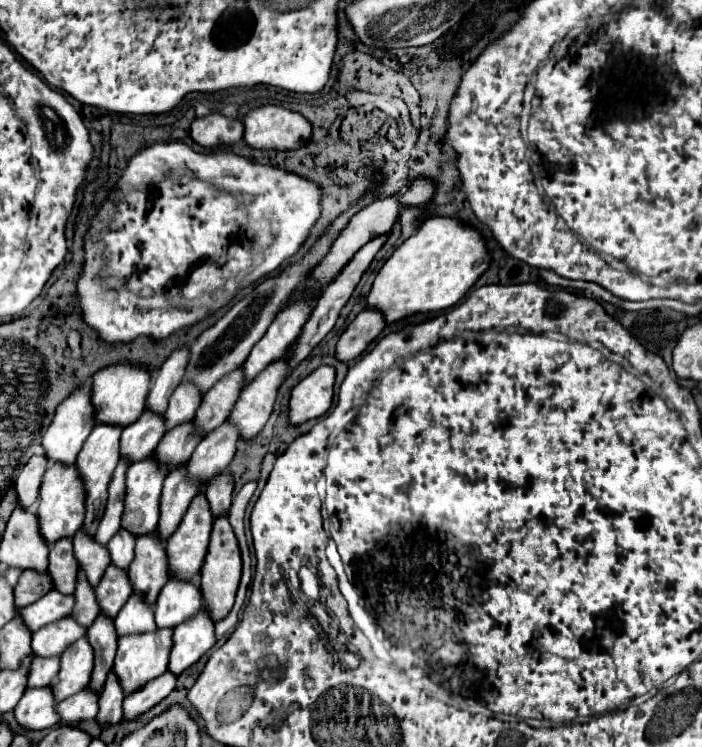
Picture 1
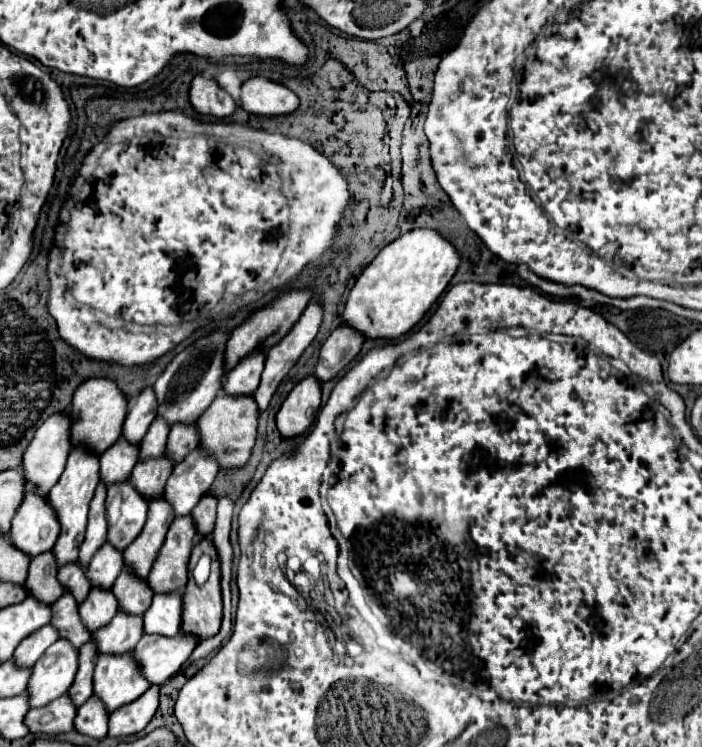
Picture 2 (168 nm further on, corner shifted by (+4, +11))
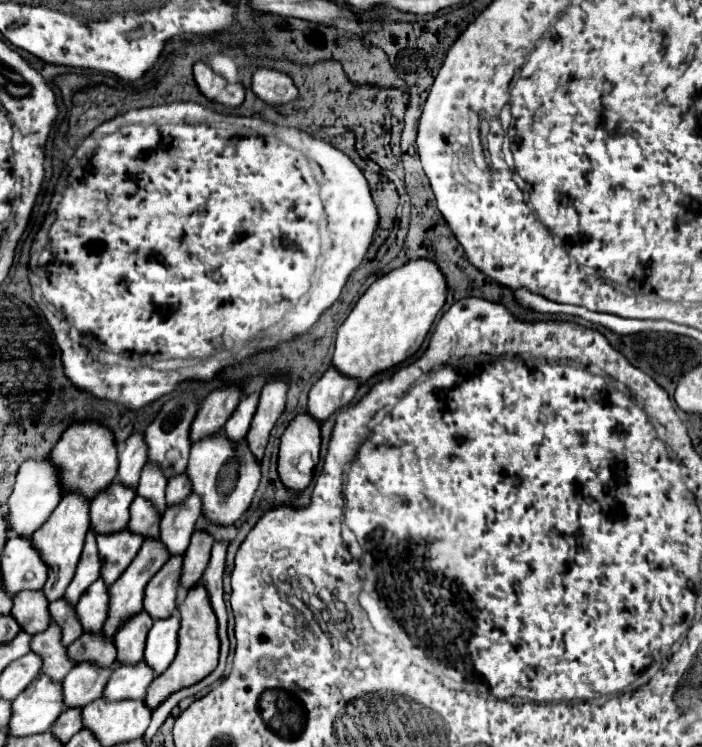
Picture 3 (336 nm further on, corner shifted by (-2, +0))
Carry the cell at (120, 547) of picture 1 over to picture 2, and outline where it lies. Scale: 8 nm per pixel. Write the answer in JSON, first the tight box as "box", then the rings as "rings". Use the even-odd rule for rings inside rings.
{"box":[86,543,122,589],"rings":[[[104,543],[100,551],[94,555],[86,569],[86,577],[90,577],[92,589],[112,589],[118,573],[122,571],[122,553],[112,545]]]}

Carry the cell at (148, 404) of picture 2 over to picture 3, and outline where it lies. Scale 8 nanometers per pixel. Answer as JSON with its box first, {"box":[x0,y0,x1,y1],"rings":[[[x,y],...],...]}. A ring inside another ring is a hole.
{"box":[118,432,148,488],"rings":[[[134,432],[124,440],[124,444],[118,444],[118,480],[126,486],[136,488],[138,478],[142,472],[142,466],[148,460],[148,446],[142,432]]]}

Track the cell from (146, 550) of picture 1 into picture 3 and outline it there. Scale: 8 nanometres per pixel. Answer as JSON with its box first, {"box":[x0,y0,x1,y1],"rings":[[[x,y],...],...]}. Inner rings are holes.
{"box":[114,612,152,664],"rings":[[[138,612],[130,616],[116,632],[114,644],[118,648],[118,660],[122,664],[134,664],[142,660],[144,656],[144,642],[148,636],[148,630],[152,628],[152,618],[148,612]]]}

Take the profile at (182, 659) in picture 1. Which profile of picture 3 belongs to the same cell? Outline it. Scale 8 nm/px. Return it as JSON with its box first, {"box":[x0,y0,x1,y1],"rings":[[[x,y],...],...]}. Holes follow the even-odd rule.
{"box":[104,660,156,700],"rings":[[[140,660],[136,664],[124,664],[108,680],[104,696],[110,700],[124,700],[124,698],[144,700],[148,686],[154,678],[156,672],[146,664],[146,660]]]}

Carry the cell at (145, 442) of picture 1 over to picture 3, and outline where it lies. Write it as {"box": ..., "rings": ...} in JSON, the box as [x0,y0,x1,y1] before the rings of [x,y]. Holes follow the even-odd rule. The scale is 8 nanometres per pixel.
{"box":[90,480,136,534],"rings":[[[114,480],[110,488],[102,490],[90,504],[90,520],[92,528],[98,534],[116,532],[128,526],[128,508],[136,498],[136,490]]]}

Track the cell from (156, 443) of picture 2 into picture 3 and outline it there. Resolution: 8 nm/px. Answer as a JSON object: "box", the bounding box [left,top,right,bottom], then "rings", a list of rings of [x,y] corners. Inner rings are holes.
{"box":[138,462,166,512],"rings":[[[146,462],[146,466],[142,468],[140,482],[138,482],[138,494],[144,496],[144,498],[150,498],[150,500],[160,508],[160,512],[164,512],[164,508],[166,508],[164,488],[166,488],[164,470],[160,472],[158,464]]]}

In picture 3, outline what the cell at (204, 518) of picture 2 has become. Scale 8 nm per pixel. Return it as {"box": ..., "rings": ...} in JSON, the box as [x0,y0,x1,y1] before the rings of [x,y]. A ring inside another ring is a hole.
{"box":[182,530,214,590],"rings":[[[196,530],[192,534],[192,542],[184,554],[184,566],[182,566],[182,588],[188,590],[192,588],[204,574],[208,560],[210,560],[210,550],[212,550],[214,538],[204,532]]]}

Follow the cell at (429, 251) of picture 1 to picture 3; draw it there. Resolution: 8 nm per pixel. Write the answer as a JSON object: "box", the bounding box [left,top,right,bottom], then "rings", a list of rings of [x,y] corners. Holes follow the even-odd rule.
{"box":[332,258,448,382],"rings":[[[426,258],[410,260],[380,276],[356,302],[344,324],[338,328],[332,364],[346,376],[366,382],[372,374],[392,368],[410,358],[424,342],[436,314],[448,294],[446,276],[438,264]]]}

